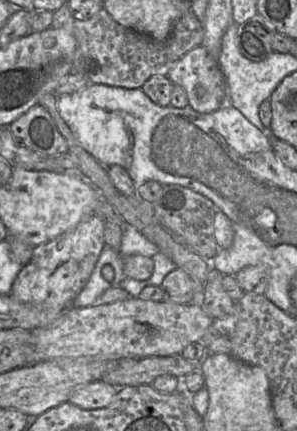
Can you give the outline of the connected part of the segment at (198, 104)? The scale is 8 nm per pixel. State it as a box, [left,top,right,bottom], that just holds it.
[167,45,228,113]

